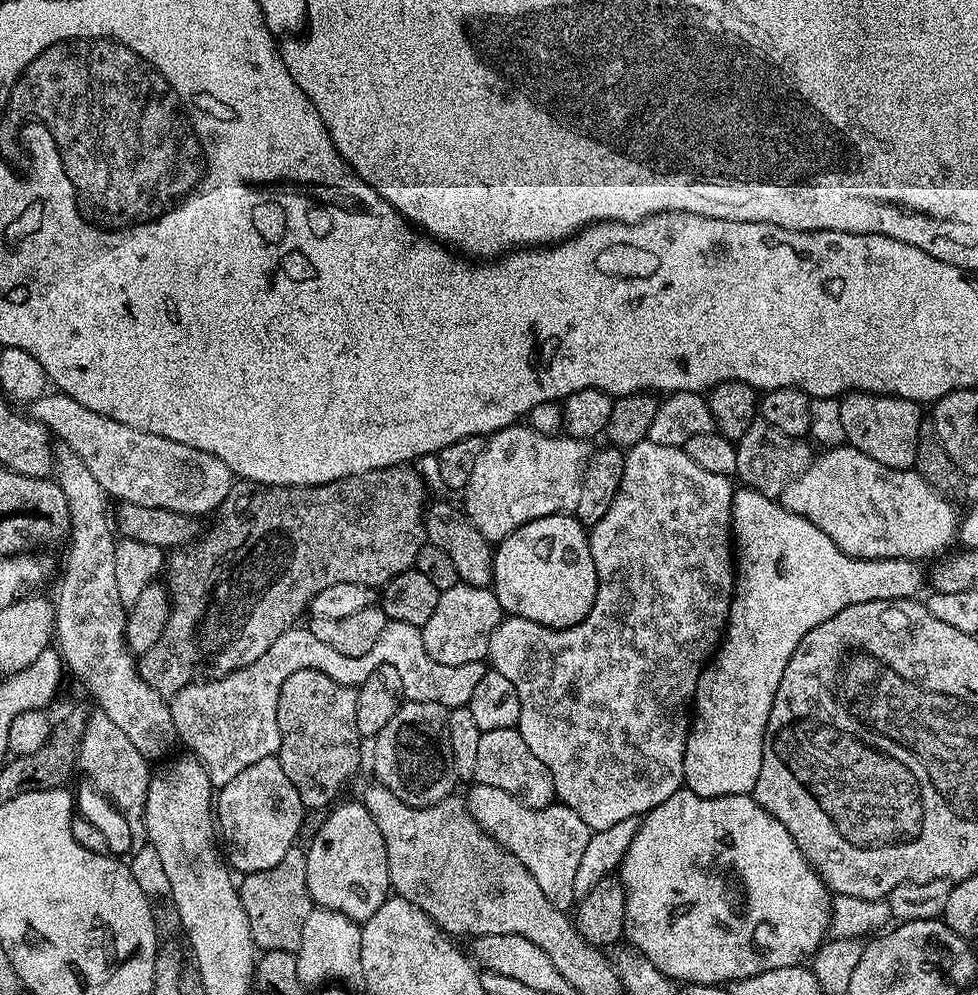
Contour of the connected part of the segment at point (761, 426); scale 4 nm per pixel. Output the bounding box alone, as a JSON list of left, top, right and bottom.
[735,418,814,498]

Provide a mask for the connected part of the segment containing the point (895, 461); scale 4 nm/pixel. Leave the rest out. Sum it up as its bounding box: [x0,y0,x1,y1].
[839,392,922,469]

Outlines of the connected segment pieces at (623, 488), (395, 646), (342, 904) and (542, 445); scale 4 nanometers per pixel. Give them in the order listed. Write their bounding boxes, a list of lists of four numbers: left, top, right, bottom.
[[487,439,734,832],[374,621,486,709],[306,799,390,922],[462,426,590,542]]

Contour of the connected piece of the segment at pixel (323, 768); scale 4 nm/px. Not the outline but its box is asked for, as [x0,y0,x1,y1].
[278,668,362,809]

